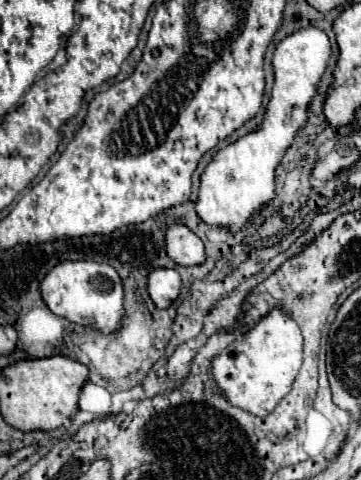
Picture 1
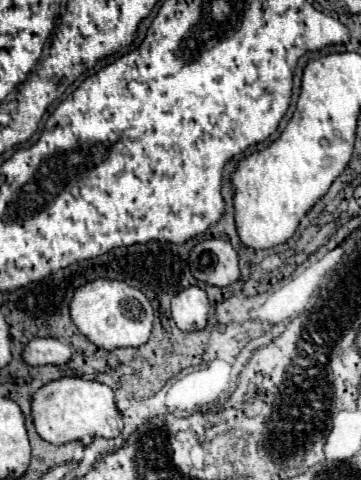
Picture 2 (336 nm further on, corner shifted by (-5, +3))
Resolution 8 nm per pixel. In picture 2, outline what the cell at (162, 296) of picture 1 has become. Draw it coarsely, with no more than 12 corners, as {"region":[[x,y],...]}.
{"region":[[200,286],[172,298],[172,318],[184,332],[204,330],[210,302]]}

